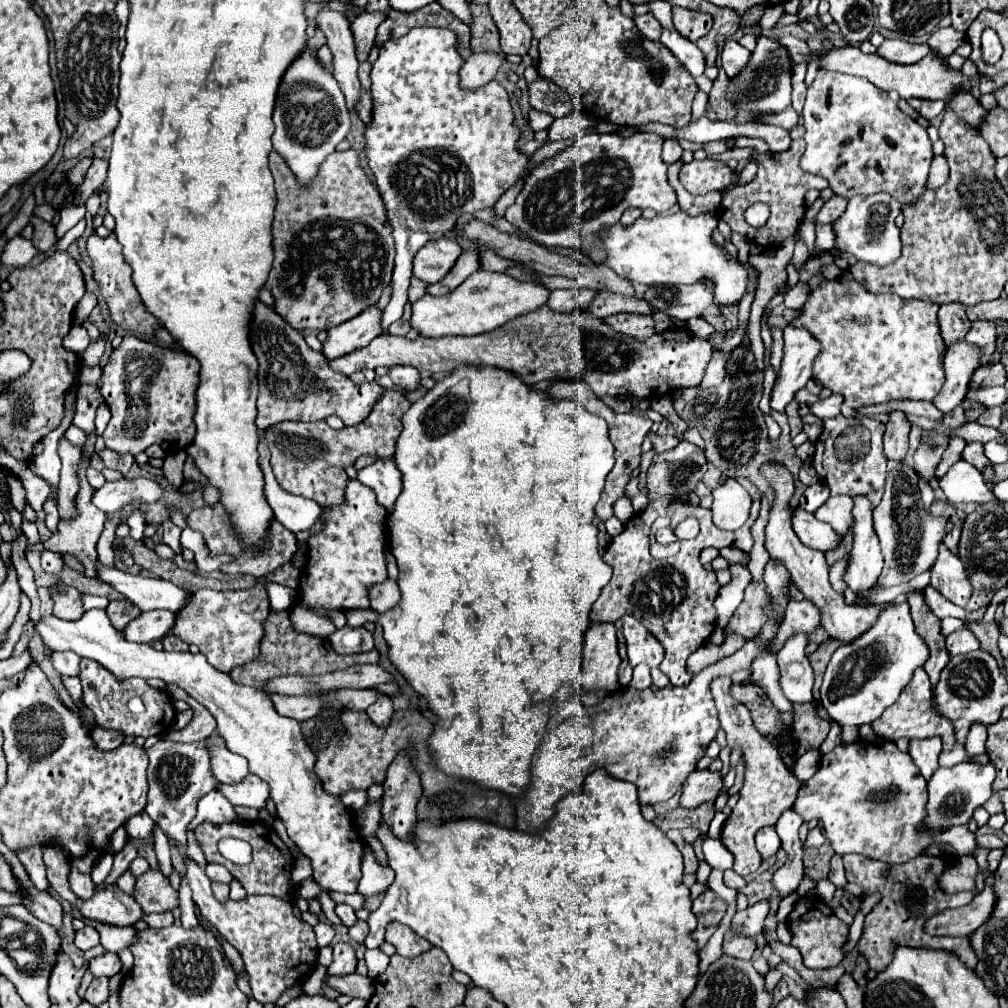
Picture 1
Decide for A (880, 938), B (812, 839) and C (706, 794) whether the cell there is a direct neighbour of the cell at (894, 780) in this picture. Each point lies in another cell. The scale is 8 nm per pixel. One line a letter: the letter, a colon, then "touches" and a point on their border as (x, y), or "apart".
A: touches (881, 860)
B: touches (823, 831)
C: apart

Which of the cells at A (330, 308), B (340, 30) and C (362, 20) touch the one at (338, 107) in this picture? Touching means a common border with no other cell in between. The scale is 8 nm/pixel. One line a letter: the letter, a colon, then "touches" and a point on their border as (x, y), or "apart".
A: touches (292, 171)
B: touches (340, 90)
C: apart

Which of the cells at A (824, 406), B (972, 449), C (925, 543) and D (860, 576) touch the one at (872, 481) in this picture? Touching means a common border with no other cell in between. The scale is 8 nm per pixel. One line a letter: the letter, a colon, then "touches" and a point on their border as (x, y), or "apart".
A: touches (832, 417)
B: apart
C: touches (885, 481)
D: touches (859, 495)

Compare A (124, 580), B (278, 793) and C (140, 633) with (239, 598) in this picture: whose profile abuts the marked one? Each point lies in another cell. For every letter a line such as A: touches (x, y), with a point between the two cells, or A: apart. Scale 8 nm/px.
A: touches (186, 605)
B: touches (212, 664)
C: touches (175, 622)

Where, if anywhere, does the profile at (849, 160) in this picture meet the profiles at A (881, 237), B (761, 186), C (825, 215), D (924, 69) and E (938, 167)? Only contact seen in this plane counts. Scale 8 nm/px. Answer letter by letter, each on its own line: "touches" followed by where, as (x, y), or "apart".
A: touches (876, 193)
B: touches (807, 170)
C: touches (841, 196)
D: touches (855, 76)
E: touches (928, 172)

